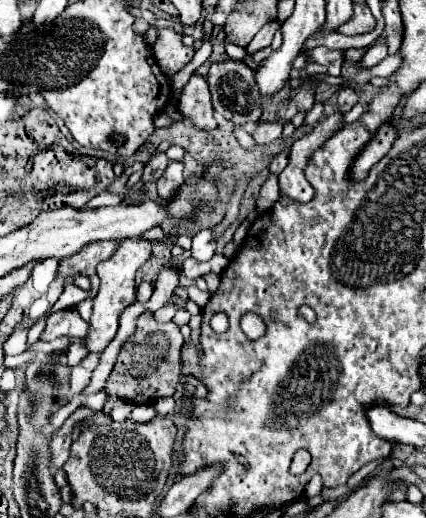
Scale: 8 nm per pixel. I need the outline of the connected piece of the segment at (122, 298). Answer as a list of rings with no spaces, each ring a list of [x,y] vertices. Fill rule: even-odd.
[[[122,240],[120,242],[120,248],[114,252],[112,258],[104,260],[98,264],[96,268],[96,274],[100,278],[100,290],[98,294],[94,296],[94,304],[92,304],[92,316],[88,320],[88,336],[82,338],[82,342],[86,344],[88,352],[90,354],[102,354],[104,348],[108,346],[108,342],[116,336],[116,330],[118,330],[118,318],[122,314],[124,308],[128,308],[130,304],[134,304],[138,298],[136,298],[136,284],[134,284],[134,274],[136,270],[148,260],[152,252],[152,244],[148,240]]]

